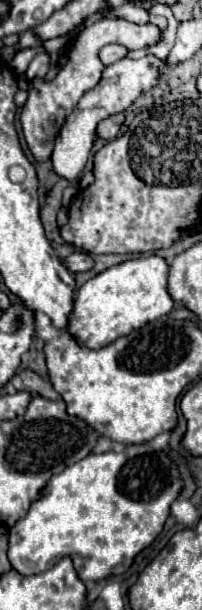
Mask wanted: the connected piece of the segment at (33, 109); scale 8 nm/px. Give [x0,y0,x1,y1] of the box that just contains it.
[20,17,160,161]

